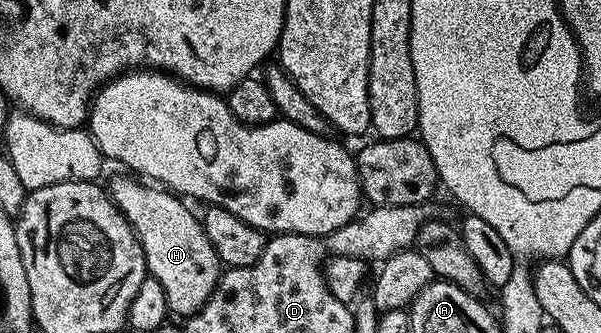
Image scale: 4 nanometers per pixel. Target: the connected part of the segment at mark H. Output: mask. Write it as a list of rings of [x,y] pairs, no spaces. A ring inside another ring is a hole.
[[[119,173],[123,174],[117,175],[109,185],[111,199],[128,224],[135,229],[137,240],[145,252],[148,275],[161,284],[168,311],[172,315],[182,316],[197,313],[209,300],[221,273],[219,257],[209,242],[209,236],[205,236],[200,215],[194,214],[180,195],[148,184],[130,173]]]

